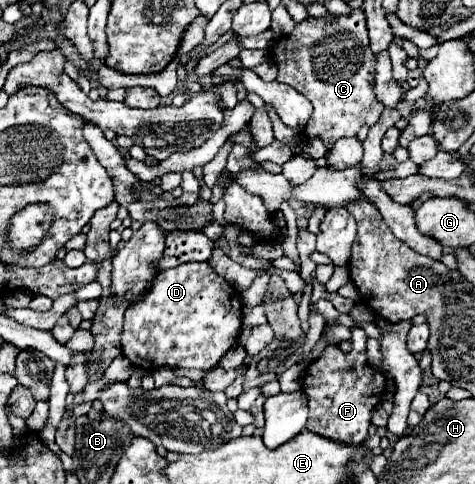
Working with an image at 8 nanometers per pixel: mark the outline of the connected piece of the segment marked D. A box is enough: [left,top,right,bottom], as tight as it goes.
[122,263,240,371]

